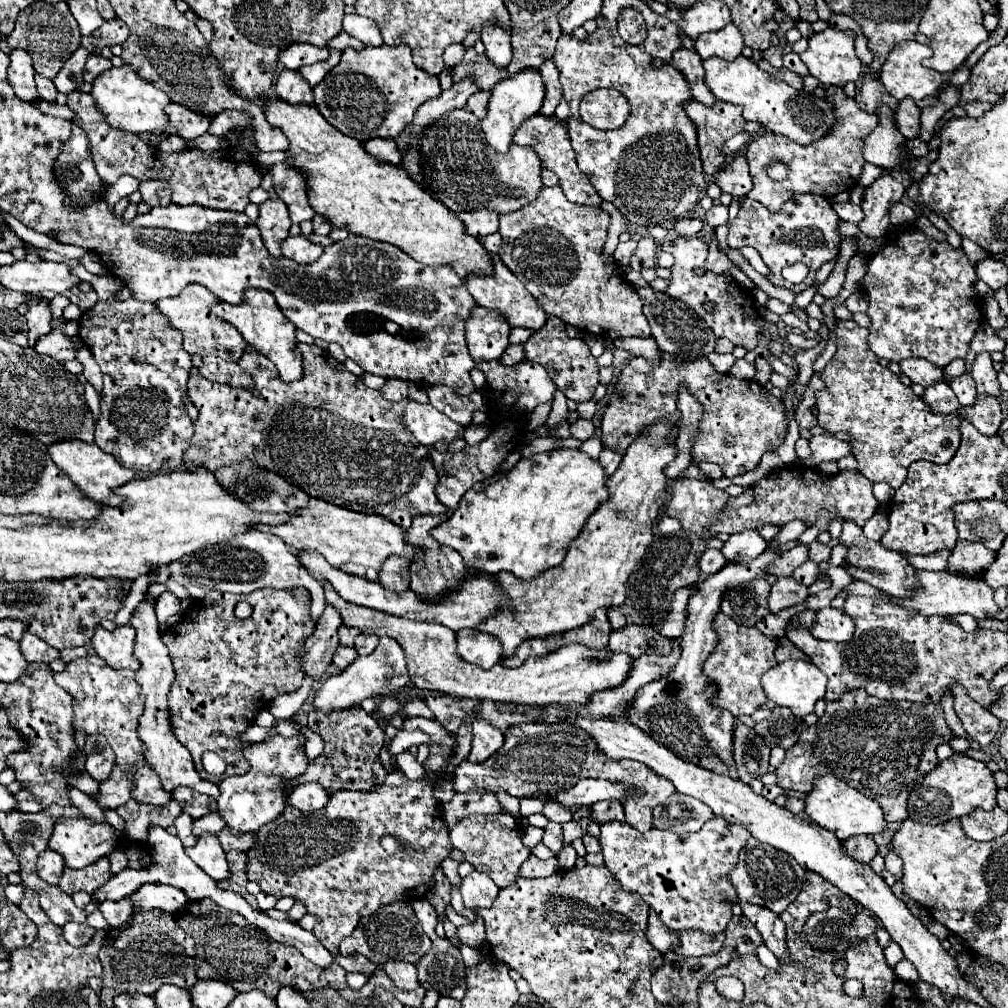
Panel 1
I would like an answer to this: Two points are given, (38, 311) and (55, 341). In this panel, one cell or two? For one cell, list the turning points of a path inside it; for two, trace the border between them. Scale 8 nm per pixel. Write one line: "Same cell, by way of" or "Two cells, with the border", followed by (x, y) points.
Two cells, with the border (33, 348), (35, 346), (35, 343), (39, 340), (39, 337), (42, 337), (43, 335), (48, 335), (52, 331), (52, 329)

